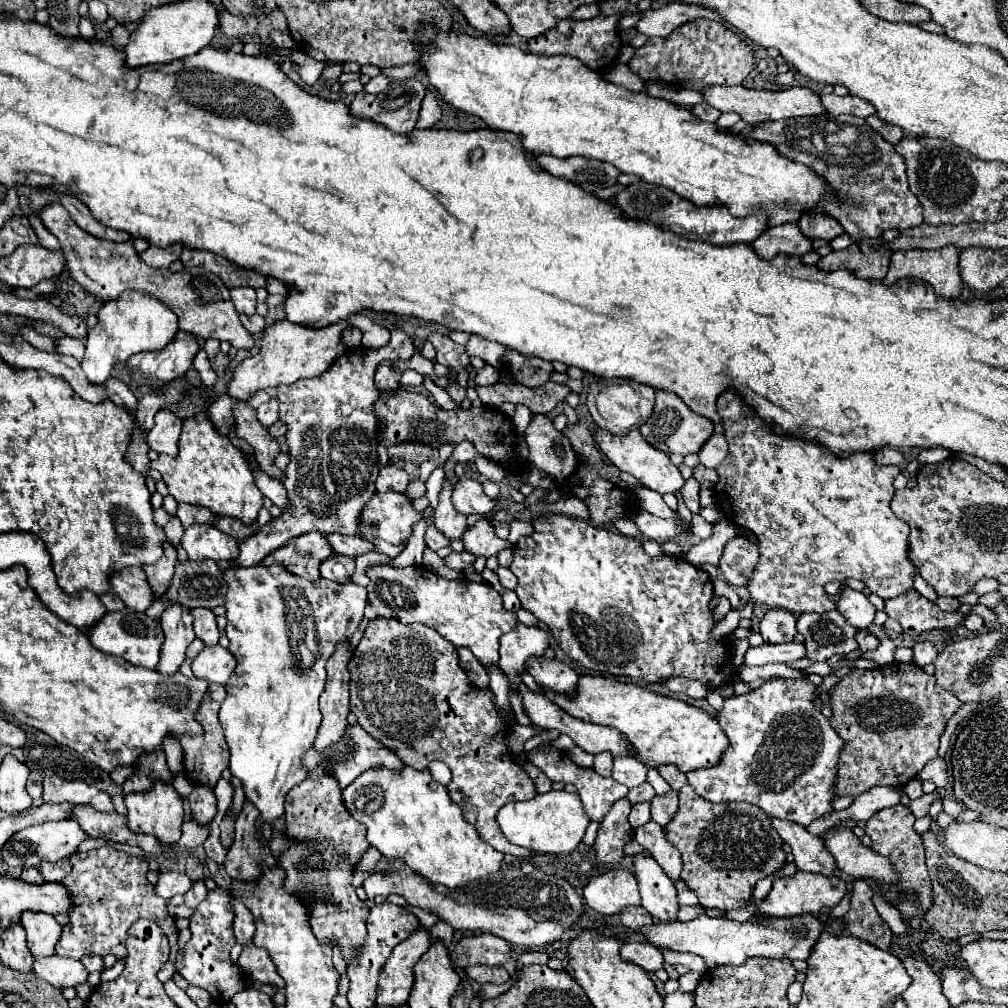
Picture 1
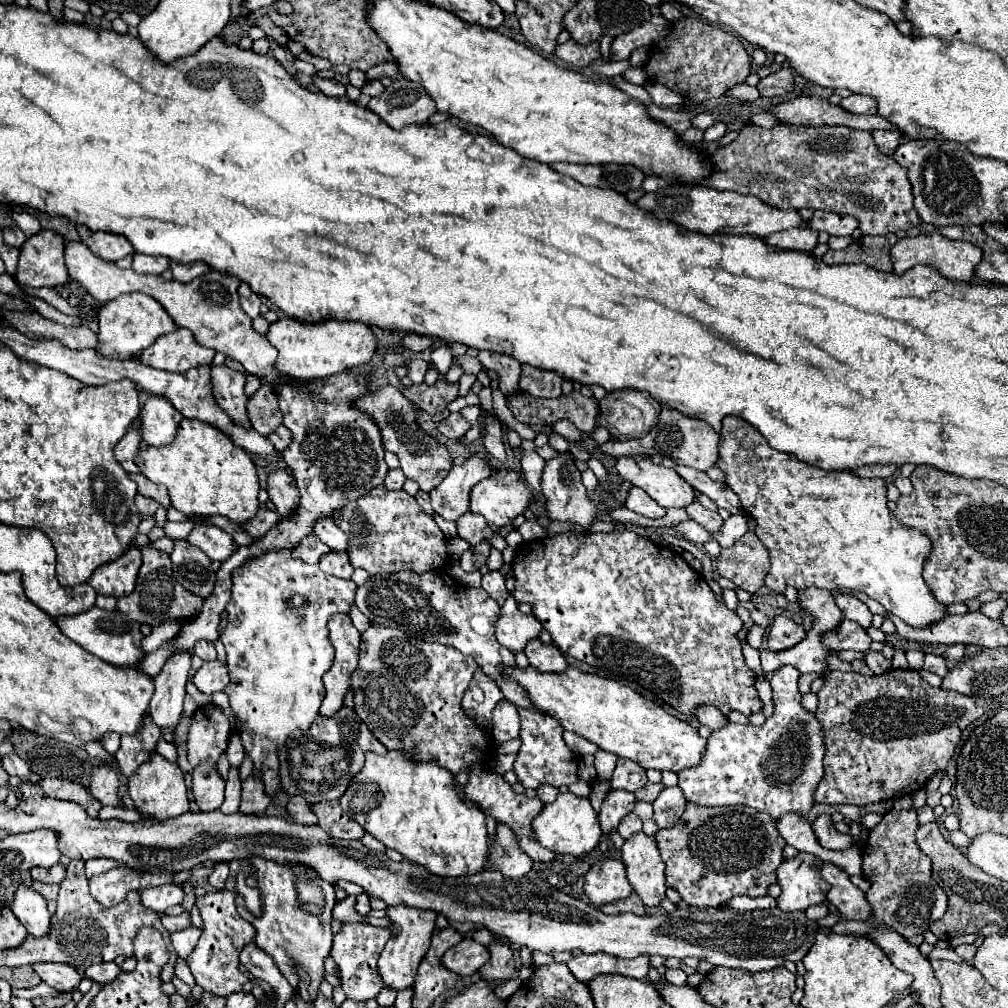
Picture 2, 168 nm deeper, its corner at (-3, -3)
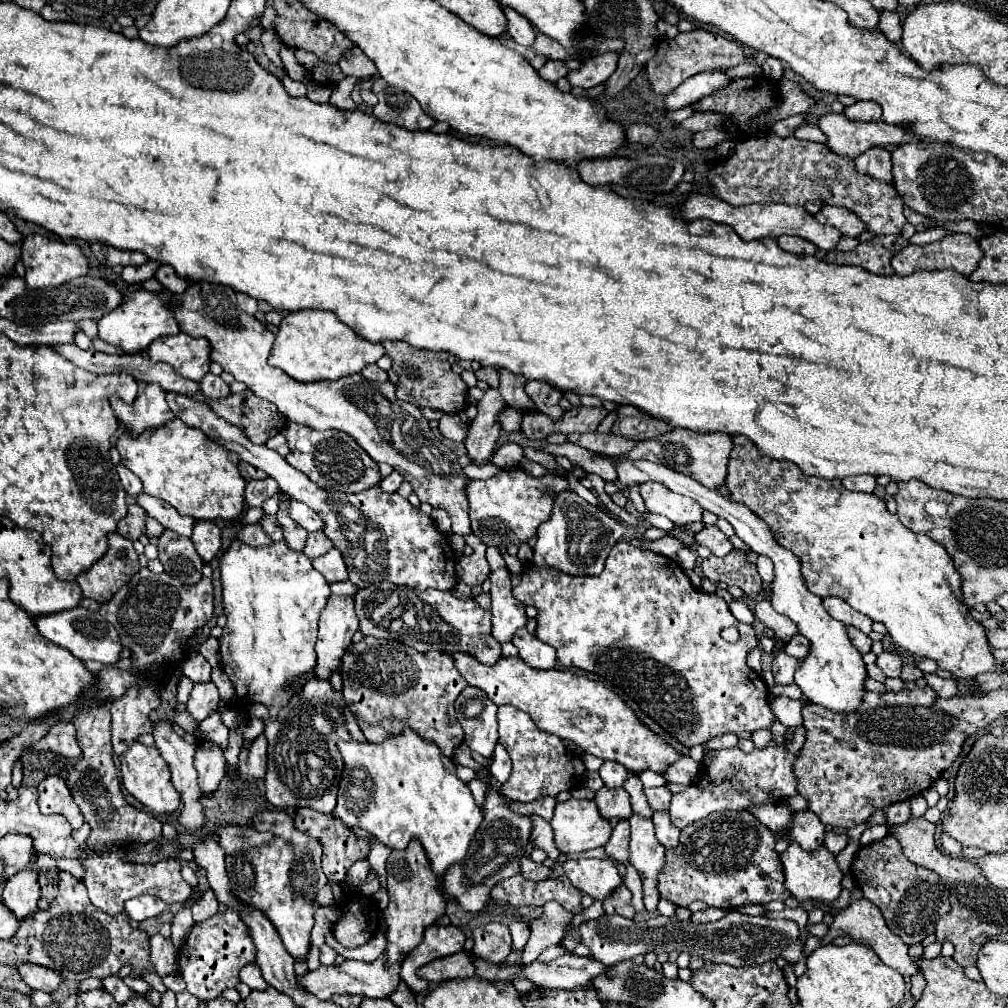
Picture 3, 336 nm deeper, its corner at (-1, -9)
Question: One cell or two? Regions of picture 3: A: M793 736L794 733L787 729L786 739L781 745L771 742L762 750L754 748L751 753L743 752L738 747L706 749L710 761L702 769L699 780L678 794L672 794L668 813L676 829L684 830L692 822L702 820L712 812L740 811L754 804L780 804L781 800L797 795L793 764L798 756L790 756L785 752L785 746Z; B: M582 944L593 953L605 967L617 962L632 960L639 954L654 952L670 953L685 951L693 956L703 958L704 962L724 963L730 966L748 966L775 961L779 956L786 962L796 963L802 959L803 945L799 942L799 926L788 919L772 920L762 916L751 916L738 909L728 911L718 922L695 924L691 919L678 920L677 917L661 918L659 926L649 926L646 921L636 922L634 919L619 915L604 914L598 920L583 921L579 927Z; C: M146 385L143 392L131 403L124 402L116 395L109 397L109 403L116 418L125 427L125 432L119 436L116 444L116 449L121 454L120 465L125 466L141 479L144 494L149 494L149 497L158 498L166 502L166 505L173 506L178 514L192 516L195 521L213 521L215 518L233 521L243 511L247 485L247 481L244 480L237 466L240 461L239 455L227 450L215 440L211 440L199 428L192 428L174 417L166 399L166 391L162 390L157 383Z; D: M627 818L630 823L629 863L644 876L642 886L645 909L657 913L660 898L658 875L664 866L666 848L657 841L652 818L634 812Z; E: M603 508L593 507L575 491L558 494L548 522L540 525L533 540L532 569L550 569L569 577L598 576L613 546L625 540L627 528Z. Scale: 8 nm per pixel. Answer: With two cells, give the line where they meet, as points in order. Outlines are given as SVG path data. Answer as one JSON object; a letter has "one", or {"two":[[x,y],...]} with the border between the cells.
{"A":"one","B":"one","C":{"two":[[173,416],[161,425],[149,426],[137,434],[134,434],[127,428],[125,429]]},"D":"one","E":"one"}

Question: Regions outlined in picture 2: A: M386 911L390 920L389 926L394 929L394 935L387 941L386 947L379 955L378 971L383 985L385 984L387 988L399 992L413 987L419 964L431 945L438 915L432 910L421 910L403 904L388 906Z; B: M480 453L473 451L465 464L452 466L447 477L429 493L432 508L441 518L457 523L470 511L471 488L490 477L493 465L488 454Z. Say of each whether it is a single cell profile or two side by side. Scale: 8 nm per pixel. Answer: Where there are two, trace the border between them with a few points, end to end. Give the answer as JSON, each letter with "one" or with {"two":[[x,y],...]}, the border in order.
{"A":"one","B":"one"}

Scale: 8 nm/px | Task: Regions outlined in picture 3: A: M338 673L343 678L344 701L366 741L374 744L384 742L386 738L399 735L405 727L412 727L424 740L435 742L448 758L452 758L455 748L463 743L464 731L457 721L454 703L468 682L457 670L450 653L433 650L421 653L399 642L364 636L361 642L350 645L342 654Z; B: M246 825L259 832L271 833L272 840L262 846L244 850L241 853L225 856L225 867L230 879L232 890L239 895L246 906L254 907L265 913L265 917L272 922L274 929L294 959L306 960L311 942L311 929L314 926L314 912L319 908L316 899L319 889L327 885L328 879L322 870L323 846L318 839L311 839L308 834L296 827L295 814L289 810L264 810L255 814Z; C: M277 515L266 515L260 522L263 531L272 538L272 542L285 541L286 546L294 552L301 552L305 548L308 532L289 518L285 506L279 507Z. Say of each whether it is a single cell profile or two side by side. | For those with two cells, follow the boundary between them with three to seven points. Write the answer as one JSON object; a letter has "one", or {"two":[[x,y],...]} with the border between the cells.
{"A":"one","B":"one","C":{"two":[[277,515],[276,520],[282,529],[284,540]]}}

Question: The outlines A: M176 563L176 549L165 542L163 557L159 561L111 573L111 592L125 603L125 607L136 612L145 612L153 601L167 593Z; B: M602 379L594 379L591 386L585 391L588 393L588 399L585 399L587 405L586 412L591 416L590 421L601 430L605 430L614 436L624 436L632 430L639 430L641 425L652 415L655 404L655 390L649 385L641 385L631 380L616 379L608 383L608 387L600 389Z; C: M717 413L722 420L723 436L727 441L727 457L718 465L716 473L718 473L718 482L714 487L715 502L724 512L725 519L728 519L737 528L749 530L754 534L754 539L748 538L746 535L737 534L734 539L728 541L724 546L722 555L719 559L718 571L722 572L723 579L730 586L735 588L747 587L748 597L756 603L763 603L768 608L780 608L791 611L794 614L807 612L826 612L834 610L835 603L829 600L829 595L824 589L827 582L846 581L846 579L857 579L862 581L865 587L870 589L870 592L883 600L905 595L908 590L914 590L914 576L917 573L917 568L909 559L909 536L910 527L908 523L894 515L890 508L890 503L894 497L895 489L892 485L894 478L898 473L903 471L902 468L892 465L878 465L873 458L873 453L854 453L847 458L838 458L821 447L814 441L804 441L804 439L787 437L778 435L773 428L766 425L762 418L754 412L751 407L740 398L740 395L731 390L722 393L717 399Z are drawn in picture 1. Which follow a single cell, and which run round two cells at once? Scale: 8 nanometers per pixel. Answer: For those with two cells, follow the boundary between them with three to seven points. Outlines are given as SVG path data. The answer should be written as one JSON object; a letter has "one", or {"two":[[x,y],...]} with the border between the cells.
{"A":{"two":[[141,566],[145,574],[145,581],[151,588],[152,596],[155,599]]},"B":"one","C":{"two":[[753,540],[758,546],[759,557],[748,579],[747,586]]}}

